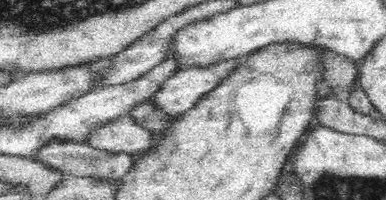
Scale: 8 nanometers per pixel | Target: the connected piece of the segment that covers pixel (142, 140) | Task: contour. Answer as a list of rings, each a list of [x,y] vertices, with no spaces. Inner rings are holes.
[[[123,115],[96,128],[85,142],[96,149],[143,155],[156,145],[157,139],[153,139],[153,130],[137,124],[131,115]]]

